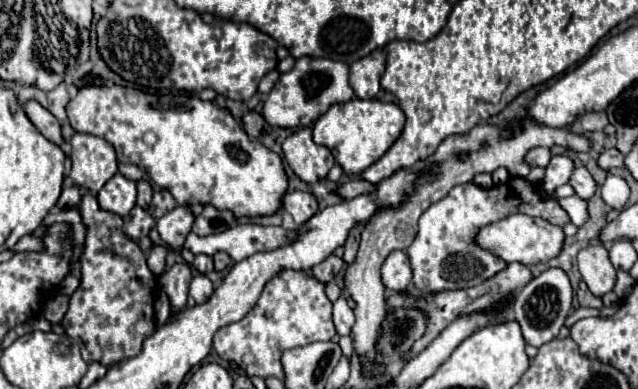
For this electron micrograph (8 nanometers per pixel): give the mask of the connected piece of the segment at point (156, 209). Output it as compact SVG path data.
M161 189L161 191L155 191L155 193L153 193L153 199L151 199L151 205L149 205L147 211L149 211L155 219L159 219L159 217L163 217L165 213L169 213L175 205L177 205L177 203L175 203L173 195L171 195L167 189Z

